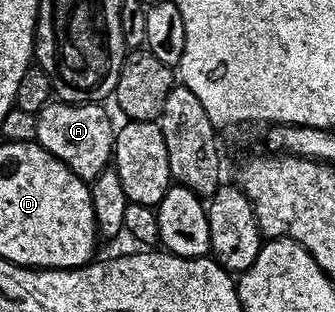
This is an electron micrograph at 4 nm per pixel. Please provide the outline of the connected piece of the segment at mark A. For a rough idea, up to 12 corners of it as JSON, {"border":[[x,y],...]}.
{"border":[[50,101],[36,142],[84,181],[113,158],[101,103]]}

